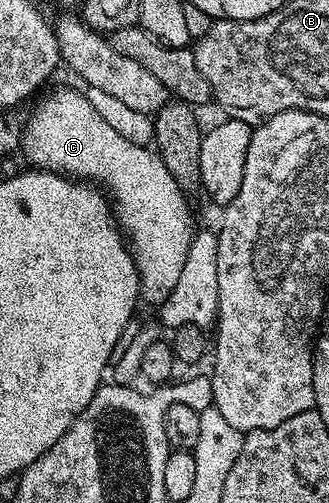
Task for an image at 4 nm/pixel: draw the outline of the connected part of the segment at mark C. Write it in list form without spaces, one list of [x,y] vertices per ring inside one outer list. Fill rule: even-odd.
[[[53,92],[33,113],[28,113],[23,133],[24,152],[27,159],[33,160],[34,169],[60,172],[70,178],[96,182],[108,189],[116,223],[127,237],[129,250],[137,263],[137,273],[142,278],[142,293],[146,297],[154,296],[157,302],[167,299],[169,291],[175,290],[179,274],[183,274],[183,262],[187,262],[187,250],[193,245],[195,227],[192,214],[185,213],[186,193],[179,190],[177,179],[172,176],[171,170],[167,170],[160,155],[144,144],[129,144],[123,134],[111,130],[111,126],[99,118],[88,95],[81,93],[80,96],[77,92]]]

